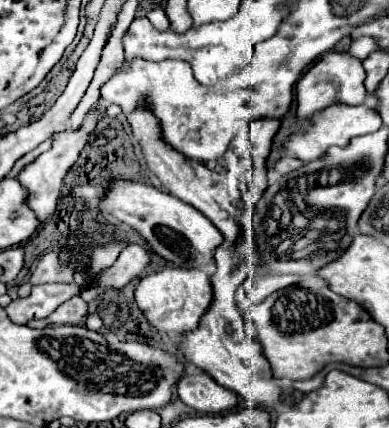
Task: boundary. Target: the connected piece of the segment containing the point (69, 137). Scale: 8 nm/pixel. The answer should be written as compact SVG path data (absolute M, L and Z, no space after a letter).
M93 109L87 113L87 119L85 119L85 125L79 129L79 131L63 131L63 133L55 133L53 135L53 147L45 153L41 153L33 163L25 165L19 175L17 175L17 181L23 183L25 191L27 191L27 207L31 207L31 211L35 211L35 217L39 219L39 227L43 227L53 215L55 215L55 207L57 207L57 199L59 199L59 189L61 189L61 179L63 175L67 173L67 169L75 163L79 151L83 149L83 145L87 143L87 137L89 133L95 129L97 121L101 117L93 115Z

